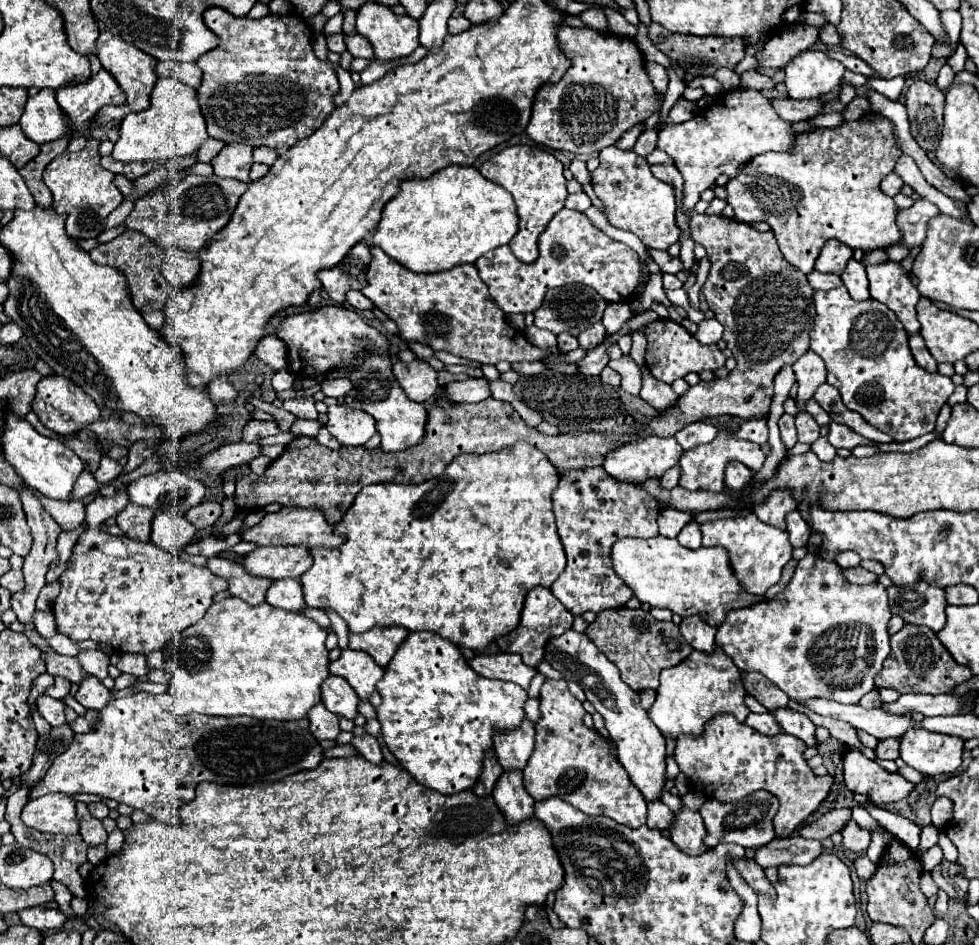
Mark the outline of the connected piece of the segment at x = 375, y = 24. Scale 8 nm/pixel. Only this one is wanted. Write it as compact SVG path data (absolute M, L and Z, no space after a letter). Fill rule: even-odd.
M365 3L357 9L357 33L367 37L381 61L411 55L419 47L419 23L409 15L395 15L381 3Z

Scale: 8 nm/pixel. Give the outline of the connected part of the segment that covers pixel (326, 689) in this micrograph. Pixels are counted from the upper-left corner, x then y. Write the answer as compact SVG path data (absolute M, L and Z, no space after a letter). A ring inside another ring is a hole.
M331 675L331 677L323 683L323 705L325 705L331 713L353 721L353 719L359 715L357 703L359 703L357 693L355 693L355 691L351 689L351 685L347 685L347 681L343 681L341 677Z

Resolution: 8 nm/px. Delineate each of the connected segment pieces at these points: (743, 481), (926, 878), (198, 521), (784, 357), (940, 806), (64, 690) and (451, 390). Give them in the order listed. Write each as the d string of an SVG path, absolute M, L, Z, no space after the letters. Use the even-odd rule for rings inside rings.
M729 461L725 467L725 485L732 488L733 491L740 491L753 478L755 473L751 469L747 469L743 463L739 461Z
M923 873L923 875L921 875L921 891L925 893L925 897L933 897L933 895L937 895L939 887L937 887L937 883L933 881L931 873Z
M203 501L203 503L195 505L195 507L191 507L185 517L195 529L213 527L213 523L221 517L221 505L213 503L213 501Z
M691 215L693 241L703 245L711 261L709 277L701 289L715 319L725 327L723 339L727 347L737 353L737 367L727 379L713 383L699 383L681 395L679 405L671 413L661 413L659 421L643 431L643 435L671 437L687 423L703 417L735 415L743 419L767 419L773 401L773 377L783 365L791 365L809 349L809 323L815 315L811 305L811 285L807 289L807 275L783 261L783 253L771 231L761 233L749 223L729 217Z
M947 797L935 800L931 807L932 824L937 828L943 828L949 823L953 815L953 803Z
M57 677L57 683L53 687L49 687L45 693L55 697L55 699L63 699L69 693L69 689L71 689L71 683L67 679L63 679L63 677Z
M479 377L479 379L465 379L465 381L455 381L447 385L447 395L455 403L479 403L491 397L489 391L489 379Z

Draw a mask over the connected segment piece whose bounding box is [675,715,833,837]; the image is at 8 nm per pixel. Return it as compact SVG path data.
M719 715L707 725L703 737L679 737L675 761L691 787L709 799L733 803L759 789L773 793L779 799L779 809L773 818L775 833L777 837L789 837L819 807L833 785L831 775L819 777L809 769L803 759L805 749L807 745L793 735L779 733L767 737L735 721L731 715Z

